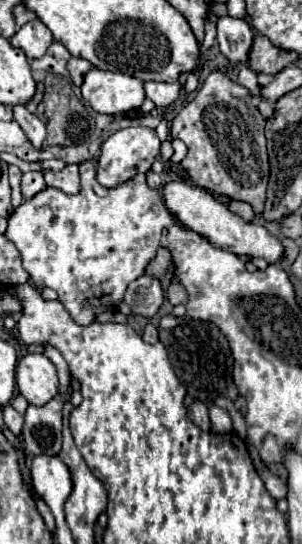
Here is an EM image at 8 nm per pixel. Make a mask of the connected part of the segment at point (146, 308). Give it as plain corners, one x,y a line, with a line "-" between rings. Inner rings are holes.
144,274
128,286
124,300
134,314
152,318
152,314
156,314
164,302
164,290
158,278

